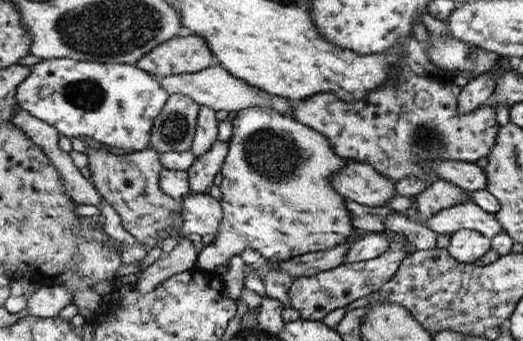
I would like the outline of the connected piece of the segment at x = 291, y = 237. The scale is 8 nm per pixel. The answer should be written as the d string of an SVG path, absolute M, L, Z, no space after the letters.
M251 106L239 110L232 121L232 128L229 151L218 181L223 219L213 243L201 246L195 267L216 272L217 267L228 264L233 256L240 255L245 249L259 251L262 259L283 261L343 246L355 225L351 211L346 207L348 200L335 190L332 175L343 170L350 159L337 153L320 131L270 107Z

